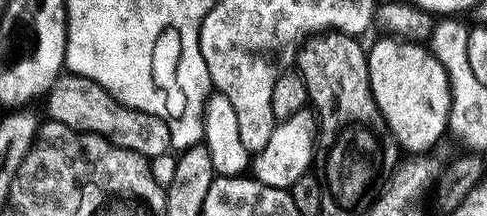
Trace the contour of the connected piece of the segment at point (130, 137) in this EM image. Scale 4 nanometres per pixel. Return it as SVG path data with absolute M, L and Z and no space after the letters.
M60 73L51 89L45 95L47 102L46 117L53 122L60 122L74 130L86 134L100 134L126 150L132 150L152 160L168 153L172 149L168 122L161 116L153 116L144 110L135 110L131 106L118 102L101 84L89 80L80 74Z

